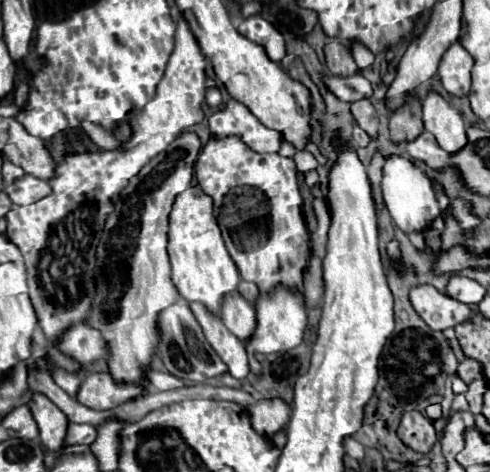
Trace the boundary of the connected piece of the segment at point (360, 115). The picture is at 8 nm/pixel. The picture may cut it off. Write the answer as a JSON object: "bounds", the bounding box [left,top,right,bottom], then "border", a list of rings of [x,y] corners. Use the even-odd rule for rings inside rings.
{"bounds":[352,100,378,138],"border":[[[358,100],[352,104],[352,116],[356,120],[356,124],[372,138],[378,138],[378,116],[376,116],[376,108],[372,106],[370,100]]]}

